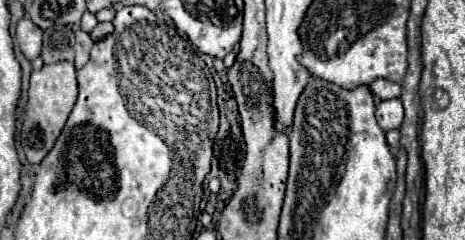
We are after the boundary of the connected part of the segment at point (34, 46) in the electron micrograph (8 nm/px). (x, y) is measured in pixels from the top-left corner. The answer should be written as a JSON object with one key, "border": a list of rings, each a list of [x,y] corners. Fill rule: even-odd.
{"border":[[[23,16],[17,24],[17,42],[19,42],[19,48],[27,60],[33,60],[39,56],[41,38],[43,38],[43,30],[39,26],[35,26],[31,22],[31,18]]]}

